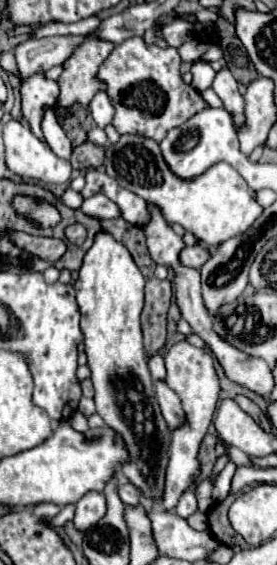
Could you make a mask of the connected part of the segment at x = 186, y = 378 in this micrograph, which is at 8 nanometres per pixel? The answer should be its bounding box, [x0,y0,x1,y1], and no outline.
[162,341,218,511]

